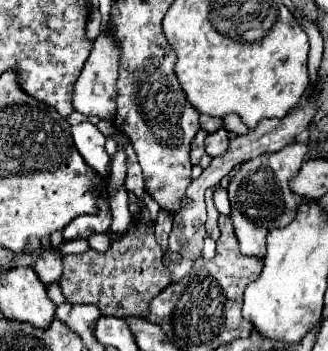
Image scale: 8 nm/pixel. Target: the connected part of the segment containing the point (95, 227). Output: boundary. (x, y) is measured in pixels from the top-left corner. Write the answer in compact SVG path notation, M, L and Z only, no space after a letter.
M101 197L101 211L99 211L99 215L81 215L81 217L73 219L67 227L63 227L61 233L63 233L65 241L71 241L71 239L89 239L95 233L107 233L109 225L111 225L109 205Z

